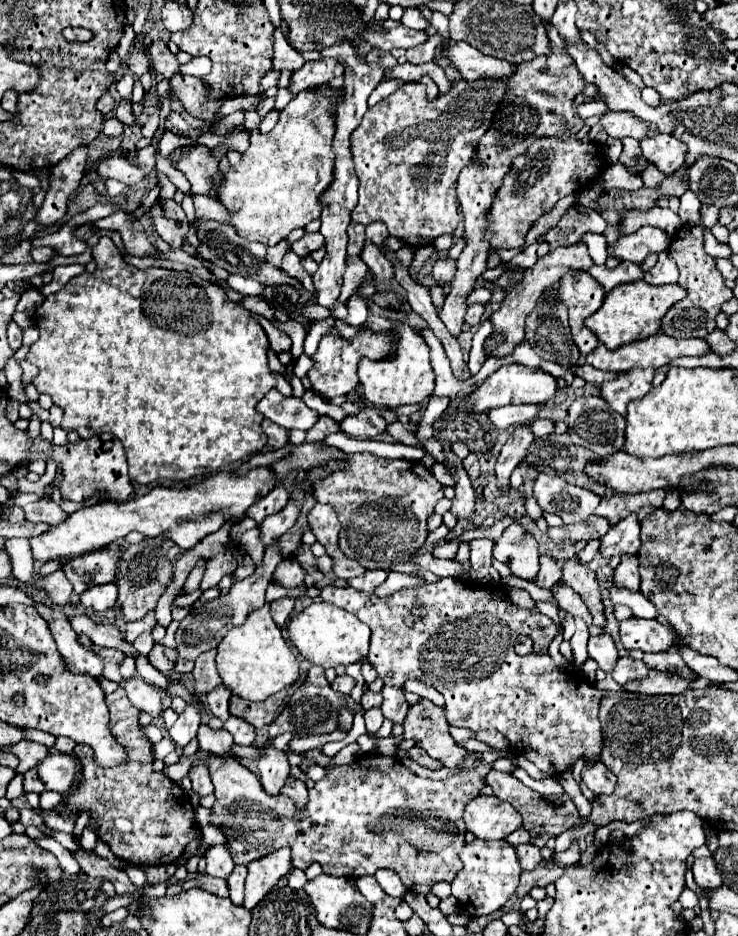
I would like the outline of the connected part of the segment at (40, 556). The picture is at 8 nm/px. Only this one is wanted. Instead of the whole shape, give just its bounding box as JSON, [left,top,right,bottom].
[30,467,276,561]

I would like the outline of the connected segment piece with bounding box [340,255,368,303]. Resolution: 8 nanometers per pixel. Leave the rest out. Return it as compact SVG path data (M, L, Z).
M348 255L346 257L346 271L342 275L342 293L340 293L340 301L344 303L356 289L360 289L360 285L364 283L364 275L366 275L368 267L362 263L360 257Z

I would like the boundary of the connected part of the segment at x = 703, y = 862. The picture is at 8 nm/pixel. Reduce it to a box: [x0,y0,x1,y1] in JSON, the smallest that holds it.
[692,857,720,889]

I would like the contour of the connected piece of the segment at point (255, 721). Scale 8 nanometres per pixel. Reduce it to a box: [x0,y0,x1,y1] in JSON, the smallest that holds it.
[230,689,286,729]

